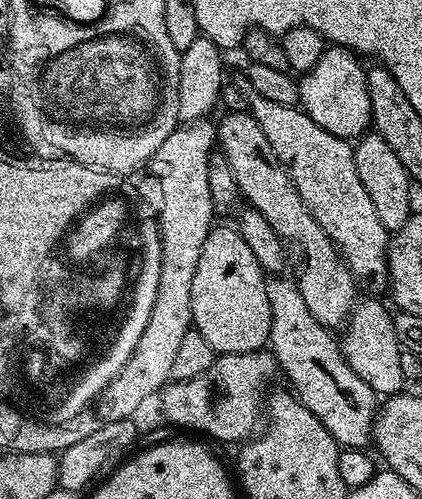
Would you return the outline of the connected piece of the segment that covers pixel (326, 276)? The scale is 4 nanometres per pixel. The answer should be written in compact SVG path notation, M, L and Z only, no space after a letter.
M249 110L227 111L225 115L226 117L216 124L216 144L220 149L220 156L222 152L231 174L234 175L235 186L242 191L249 207L268 218L268 226L272 226L272 230L276 230L276 234L280 234L289 245L293 259L294 256L298 259L296 283L316 322L331 330L341 329L350 319L356 303L354 276L328 234L320 230L320 222L316 222L308 206L304 206L296 186L292 186L292 178L288 178L284 166L280 166L280 158L276 158L276 153L272 151L272 145L264 135L264 130L260 130L256 118L252 118Z

